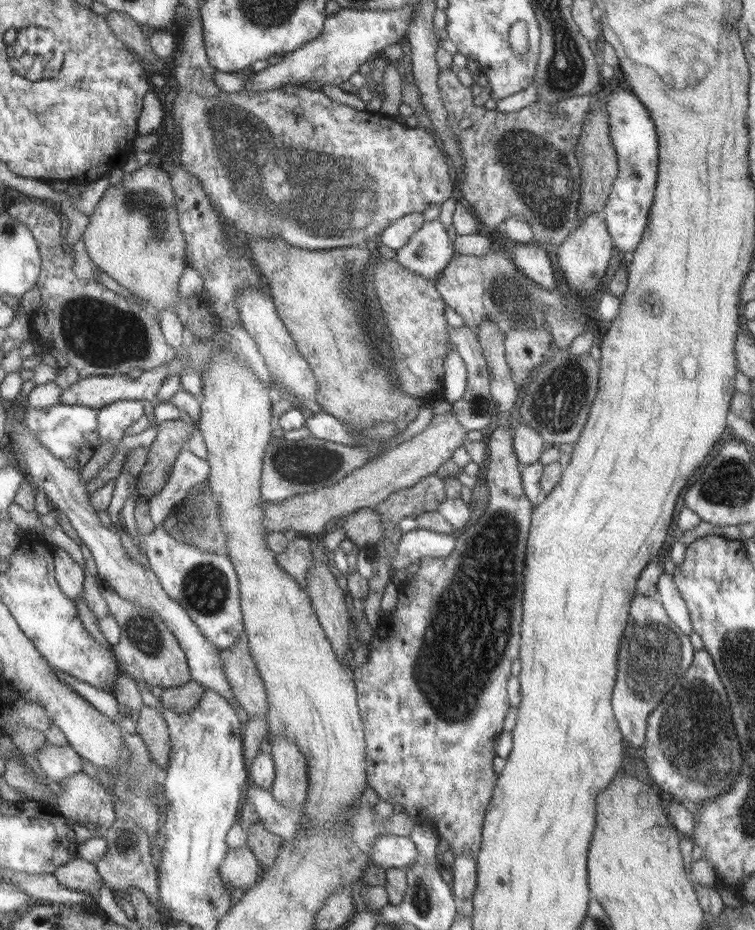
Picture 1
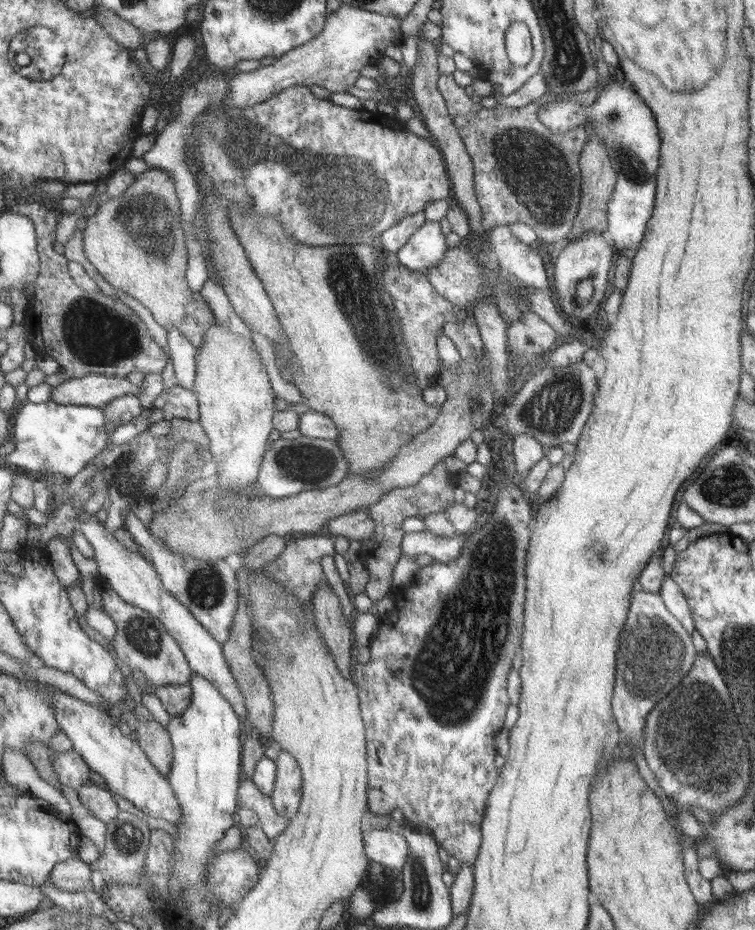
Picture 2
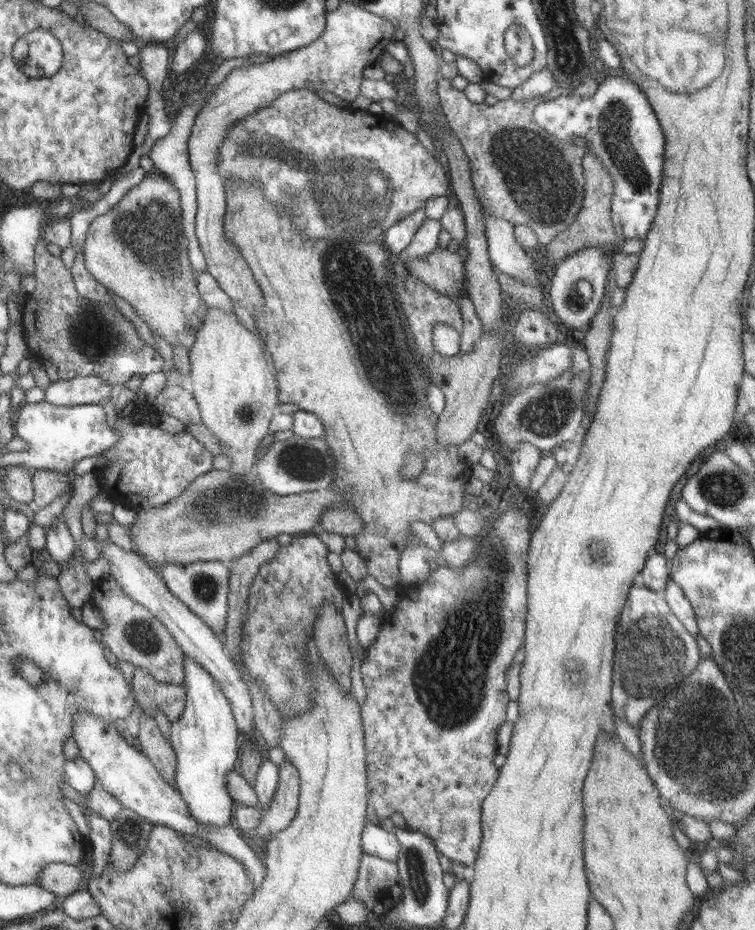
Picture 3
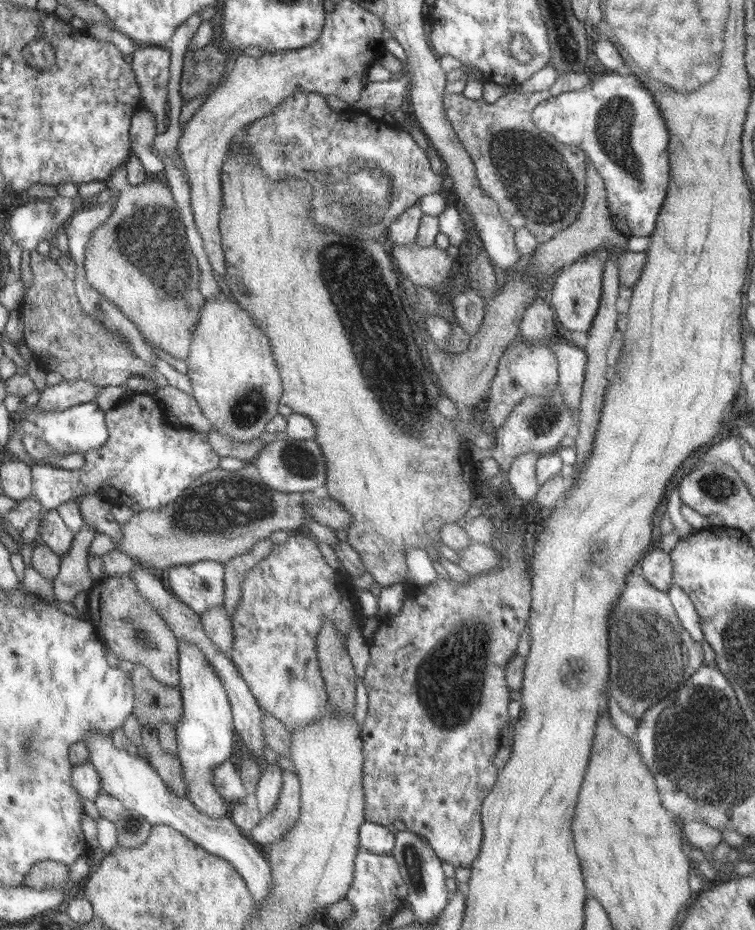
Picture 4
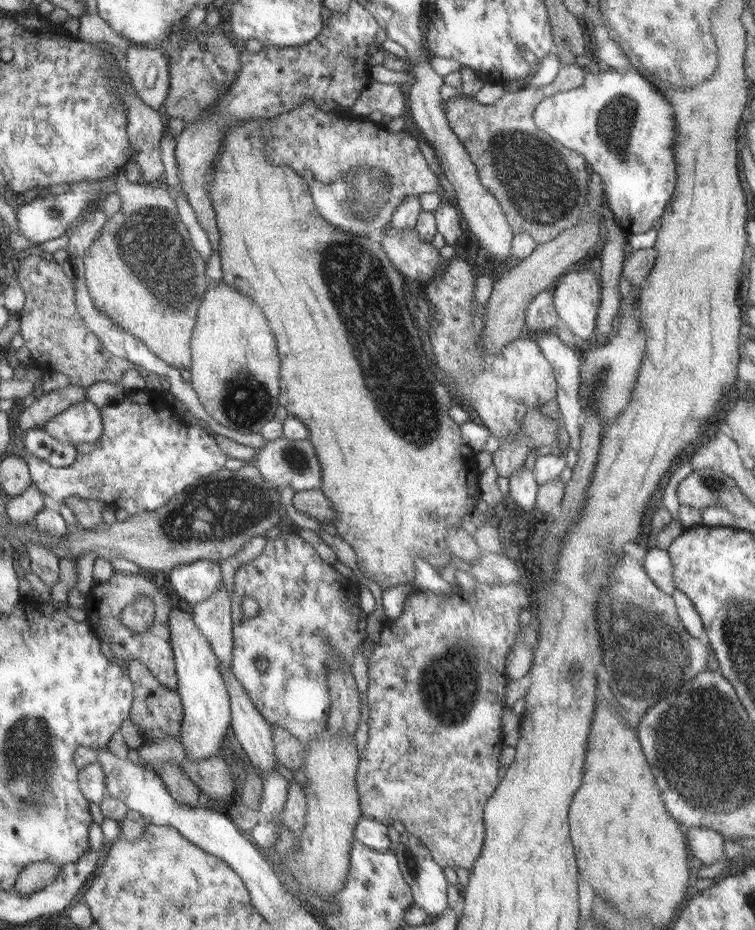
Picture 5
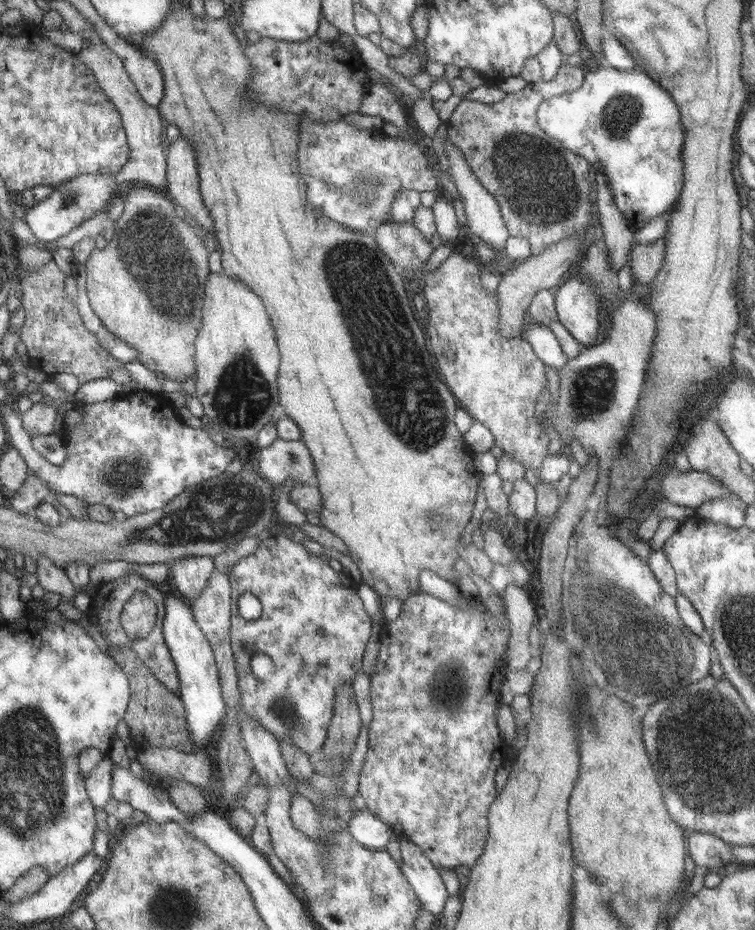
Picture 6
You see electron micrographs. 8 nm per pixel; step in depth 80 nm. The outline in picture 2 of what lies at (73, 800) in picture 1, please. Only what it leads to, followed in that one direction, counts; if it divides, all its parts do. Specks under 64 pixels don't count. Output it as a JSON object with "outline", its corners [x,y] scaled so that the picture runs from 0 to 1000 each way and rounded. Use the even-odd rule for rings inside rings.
{"outline":[[[119,840],[110,843],[106,847],[101,847],[101,854],[105,860],[119,873],[135,882],[135,884],[146,884],[154,880],[159,873],[154,859],[144,849],[135,848],[121,842]]]}

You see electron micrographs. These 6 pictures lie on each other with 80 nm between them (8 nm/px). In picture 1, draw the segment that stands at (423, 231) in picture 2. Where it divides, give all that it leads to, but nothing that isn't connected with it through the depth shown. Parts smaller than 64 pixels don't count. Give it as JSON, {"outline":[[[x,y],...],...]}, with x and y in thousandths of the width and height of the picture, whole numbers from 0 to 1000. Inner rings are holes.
{"outline":[[[581,237],[564,238],[540,262],[526,269],[525,280],[548,295],[570,300],[575,305],[580,296],[599,280],[601,267]]]}

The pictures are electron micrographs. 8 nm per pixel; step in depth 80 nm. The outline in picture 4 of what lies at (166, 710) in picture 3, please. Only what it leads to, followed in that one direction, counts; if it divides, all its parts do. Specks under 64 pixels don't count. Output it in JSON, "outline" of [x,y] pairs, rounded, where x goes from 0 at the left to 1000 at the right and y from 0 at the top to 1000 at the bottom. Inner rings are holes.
{"outline":[[[187,714],[177,717],[172,729],[176,729],[181,751],[177,771],[187,781],[208,784],[215,775],[221,775],[232,782],[244,771],[244,757],[236,738],[220,738]]]}

